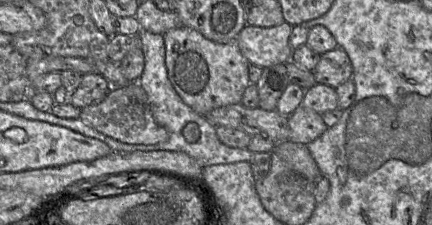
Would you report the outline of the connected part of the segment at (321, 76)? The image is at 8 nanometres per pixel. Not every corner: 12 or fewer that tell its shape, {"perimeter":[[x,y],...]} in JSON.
{"perimeter":[[340,47],[320,55],[315,82],[336,89],[352,80],[349,56]]}

